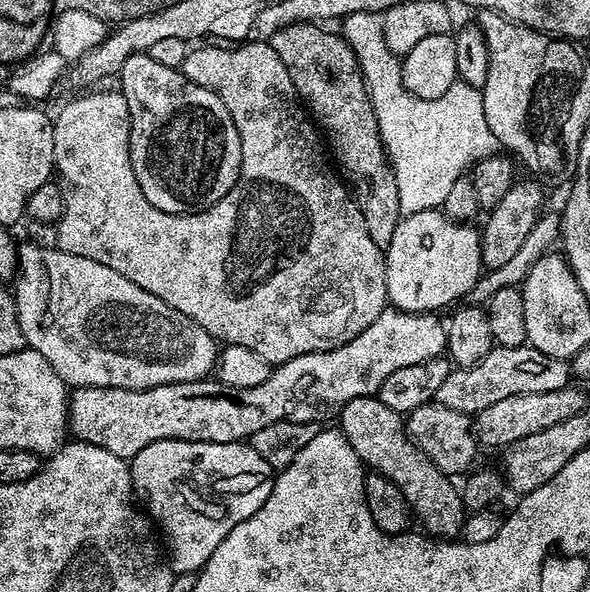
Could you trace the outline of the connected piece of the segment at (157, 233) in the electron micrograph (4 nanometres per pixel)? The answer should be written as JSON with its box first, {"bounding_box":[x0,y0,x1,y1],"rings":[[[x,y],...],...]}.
{"bounding_box":[52,41,389,365],"rings":[[[244,41],[244,42],[241,42],[241,43],[240,43],[240,44],[239,44],[239,45],[196,45],[196,46],[193,46],[193,47],[196,47],[196,48],[194,48],[194,49],[193,49],[193,51],[192,51],[192,48],[191,48],[191,50],[189,50],[189,51],[188,51],[188,52],[187,52],[187,54],[185,54],[185,57],[184,57],[184,66],[183,66],[183,68],[182,68],[182,70],[183,70],[183,73],[184,73],[184,76],[185,76],[185,77],[186,77],[186,78],[187,78],[187,79],[189,79],[189,80],[190,80],[190,81],[194,81],[194,82],[195,82],[195,83],[197,83],[197,84],[198,84],[198,85],[202,85],[202,86],[203,86],[203,87],[208,87],[208,88],[209,88],[209,89],[210,89],[210,90],[212,90],[212,91],[213,91],[213,92],[214,92],[214,94],[216,94],[216,96],[217,96],[217,97],[219,97],[219,98],[220,98],[220,100],[221,100],[221,101],[222,101],[222,105],[226,105],[226,109],[227,109],[227,110],[228,110],[228,112],[229,112],[229,113],[230,113],[230,117],[231,117],[231,118],[232,118],[232,120],[233,120],[233,121],[234,121],[234,125],[235,125],[235,126],[236,126],[236,128],[237,128],[237,129],[238,129],[238,137],[239,137],[239,138],[240,138],[240,144],[241,144],[241,145],[242,145],[242,161],[241,161],[241,162],[240,162],[240,176],[239,176],[239,177],[238,177],[238,181],[237,181],[237,182],[236,182],[236,184],[235,184],[235,185],[233,185],[233,187],[232,187],[232,188],[231,188],[231,189],[230,189],[230,193],[226,193],[226,197],[222,197],[222,201],[218,201],[218,202],[217,202],[217,203],[215,203],[215,204],[214,204],[214,205],[210,205],[210,209],[206,209],[206,210],[205,210],[205,211],[195,211],[195,212],[194,212],[194,213],[190,213],[190,214],[189,214],[189,215],[175,215],[175,214],[174,214],[174,213],[162,213],[162,209],[154,209],[154,205],[150,205],[150,201],[146,201],[146,193],[142,193],[142,185],[138,185],[138,177],[134,177],[134,169],[133,169],[133,168],[132,168],[132,166],[131,166],[131,165],[130,165],[130,145],[129,145],[129,144],[128,144],[128,138],[129,138],[129,137],[130,137],[130,125],[131,125],[131,124],[132,124],[132,118],[131,118],[131,117],[130,117],[130,109],[129,109],[129,108],[128,108],[128,106],[127,106],[127,105],[126,105],[126,97],[125,97],[125,96],[124,96],[124,95],[122,95],[122,94],[120,94],[120,92],[119,92],[119,90],[116,90],[116,89],[112,89],[112,91],[96,91],[96,90],[100,90],[100,89],[94,89],[94,90],[91,90],[91,91],[90,91],[90,92],[92,92],[92,91],[94,91],[94,92],[92,92],[92,93],[91,93],[91,94],[90,94],[90,95],[80,95],[80,96],[78,96],[78,97],[77,97],[77,99],[72,99],[72,100],[70,100],[70,101],[69,101],[69,103],[68,103],[68,104],[66,104],[66,105],[65,105],[65,107],[64,107],[64,108],[62,108],[62,109],[61,109],[61,111],[60,111],[60,112],[58,112],[58,113],[57,113],[57,112],[55,112],[55,115],[54,115],[54,118],[53,118],[53,121],[52,121],[52,128],[53,128],[53,129],[54,129],[54,161],[55,161],[55,162],[56,162],[56,166],[55,166],[55,168],[54,168],[54,175],[55,175],[55,178],[56,178],[56,179],[57,179],[57,180],[58,180],[58,182],[59,182],[59,184],[60,184],[60,192],[61,192],[61,193],[62,193],[62,201],[63,201],[63,202],[64,202],[64,212],[63,212],[63,213],[62,213],[62,217],[61,217],[61,218],[60,218],[60,222],[59,222],[59,224],[58,224],[58,226],[57,226],[57,229],[56,229],[56,246],[57,246],[57,247],[59,247],[59,248],[60,248],[60,250],[62,250],[62,251],[65,251],[65,252],[66,252],[66,253],[74,253],[74,254],[75,254],[75,255],[77,255],[77,256],[78,256],[78,257],[90,257],[90,261],[98,261],[98,262],[99,262],[99,263],[101,263],[101,264],[102,264],[102,265],[110,265],[110,269],[114,269],[114,273],[122,273],[122,277],[126,277],[126,278],[127,278],[127,279],[129,279],[129,280],[130,280],[130,281],[134,281],[134,285],[138,285],[138,286],[139,286],[139,287],[141,287],[141,288],[142,288],[142,289],[146,289],[146,293],[154,293],[154,297],[158,297],[158,298],[159,298],[159,299],[161,299],[161,300],[162,300],[162,301],[166,301],[166,305],[170,305],[170,306],[171,306],[171,307],[173,307],[173,308],[174,308],[174,309],[178,309],[178,313],[182,313],[182,314],[183,314],[183,315],[185,315],[185,316],[186,316],[186,317],[190,317],[190,321],[194,321],[194,322],[195,322],[195,323],[197,323],[197,324],[198,324],[198,325],[200,325],[200,326],[201,326],[201,327],[202,327],[202,329],[206,329],[206,333],[210,333],[210,334],[211,334],[211,335],[212,335],[212,337],[213,337],[213,339],[215,339],[215,340],[217,340],[217,341],[223,341],[223,339],[225,339],[225,340],[224,340],[224,341],[223,341],[223,342],[224,342],[224,343],[225,343],[225,344],[228,344],[228,345],[242,345],[242,346],[243,346],[243,347],[245,347],[245,348],[246,348],[246,349],[254,349],[254,353],[258,353],[258,357],[262,357],[262,358],[263,358],[263,359],[264,359],[264,360],[265,360],[265,361],[267,361],[267,362],[268,362],[268,363],[271,363],[271,364],[273,364],[273,365],[279,365],[279,364],[281,364],[281,363],[285,363],[285,362],[286,362],[286,361],[290,361],[290,360],[291,360],[291,359],[293,359],[293,358],[294,358],[294,357],[298,357],[298,356],[299,356],[299,355],[305,355],[305,354],[306,354],[306,353],[318,353],[318,352],[319,352],[319,351],[332,351],[332,350],[333,350],[333,349],[335,349],[335,348],[336,348],[336,347],[341,347],[341,346],[342,346],[342,345],[346,345],[346,341],[350,341],[350,340],[351,340],[351,339],[353,339],[353,338],[354,338],[354,337],[358,337],[358,333],[362,333],[362,329],[366,329],[366,328],[367,328],[367,327],[369,327],[369,326],[370,326],[370,325],[374,325],[374,321],[378,321],[378,317],[379,317],[379,316],[380,316],[380,314],[382,314],[382,313],[383,313],[383,311],[385,311],[385,309],[386,309],[386,308],[387,308],[387,307],[388,307],[388,306],[389,306],[389,302],[388,302],[388,290],[387,290],[387,289],[386,289],[386,265],[385,265],[385,264],[384,264],[384,256],[385,256],[385,252],[384,252],[384,251],[383,251],[383,250],[382,250],[382,248],[381,248],[381,247],[379,247],[379,246],[378,246],[378,245],[374,245],[374,241],[370,241],[370,233],[369,233],[369,232],[368,232],[368,230],[367,230],[367,229],[366,229],[366,221],[365,221],[365,220],[364,220],[364,218],[363,218],[363,217],[362,217],[362,213],[361,213],[361,212],[360,212],[360,206],[359,206],[359,205],[358,205],[358,204],[357,204],[357,203],[356,203],[356,201],[355,201],[355,199],[353,199],[353,198],[352,198],[352,192],[351,192],[351,190],[349,190],[349,188],[348,188],[348,187],[347,187],[347,186],[346,186],[346,183],[345,183],[345,180],[344,180],[344,179],[343,179],[343,178],[341,178],[341,176],[340,176],[340,175],[339,175],[339,174],[337,174],[337,172],[336,172],[336,171],[335,171],[335,170],[334,170],[334,167],[333,167],[333,164],[332,164],[332,163],[331,163],[331,162],[330,162],[330,159],[329,159],[329,156],[328,156],[328,155],[327,155],[327,154],[326,154],[326,151],[325,151],[325,148],[324,148],[324,147],[323,147],[323,146],[322,146],[322,139],[321,139],[321,136],[320,136],[320,135],[319,135],[319,134],[318,134],[318,131],[317,131],[317,128],[316,128],[316,127],[315,127],[315,126],[314,126],[314,123],[313,123],[313,120],[312,120],[312,119],[311,119],[311,118],[309,118],[309,116],[308,116],[308,115],[307,115],[307,114],[306,114],[306,111],[305,111],[305,108],[304,108],[304,107],[303,107],[303,106],[302,106],[302,104],[301,104],[301,102],[300,102],[300,100],[299,100],[299,98],[298,98],[298,96],[297,96],[297,93],[296,93],[296,90],[295,90],[295,89],[294,89],[294,85],[293,85],[293,84],[292,84],[292,82],[291,82],[291,81],[290,81],[290,73],[286,73],[286,65],[282,65],[282,61],[281,61],[281,60],[280,60],[280,58],[279,58],[279,57],[278,57],[278,53],[274,53],[274,49],[273,49],[273,48],[272,48],[272,44],[271,44],[271,42],[268,42],[268,41],[256,41],[256,42],[258,42],[258,43],[252,43],[252,42],[253,42],[253,41]]]}

